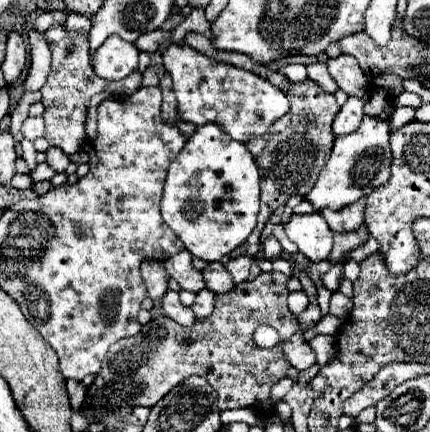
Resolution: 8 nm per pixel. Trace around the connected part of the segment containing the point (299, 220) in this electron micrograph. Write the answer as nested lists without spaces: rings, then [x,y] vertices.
[[[320,213],[292,215],[284,227],[286,235],[310,261],[326,261],[332,251],[332,231]]]

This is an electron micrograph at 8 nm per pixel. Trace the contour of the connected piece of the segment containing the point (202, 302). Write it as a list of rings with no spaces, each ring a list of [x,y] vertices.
[[[202,289],[200,293],[196,293],[196,301],[192,305],[192,311],[198,319],[204,319],[212,313],[214,309],[214,293],[210,289]]]

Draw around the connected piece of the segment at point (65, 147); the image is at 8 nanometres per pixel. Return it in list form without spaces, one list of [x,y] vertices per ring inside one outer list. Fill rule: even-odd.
[[[52,25],[46,31],[46,41],[52,51],[52,71],[46,81],[46,85],[40,89],[42,91],[42,103],[46,107],[44,111],[44,121],[46,121],[46,133],[44,137],[48,139],[50,145],[60,147],[66,155],[74,155],[84,143],[86,143],[86,133],[84,133],[84,123],[86,123],[86,111],[92,95],[108,91],[114,95],[132,95],[140,83],[142,75],[134,71],[128,79],[122,81],[104,81],[100,79],[90,65],[90,43],[86,35],[80,33],[70,33],[64,29],[64,25]]]

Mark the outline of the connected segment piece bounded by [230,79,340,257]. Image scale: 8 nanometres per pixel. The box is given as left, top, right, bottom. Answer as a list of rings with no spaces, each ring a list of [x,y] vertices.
[[[310,79],[292,85],[286,91],[286,95],[290,101],[290,111],[268,129],[268,135],[262,135],[260,139],[248,139],[246,143],[260,171],[260,187],[262,187],[260,213],[258,213],[258,225],[252,231],[252,235],[240,247],[236,247],[236,251],[230,257],[258,255],[260,233],[268,223],[270,215],[276,211],[276,207],[284,205],[288,197],[306,195],[314,187],[324,163],[328,161],[328,155],[332,153],[332,143],[334,143],[332,121],[336,117],[336,111],[340,111],[334,95],[326,95]]]

